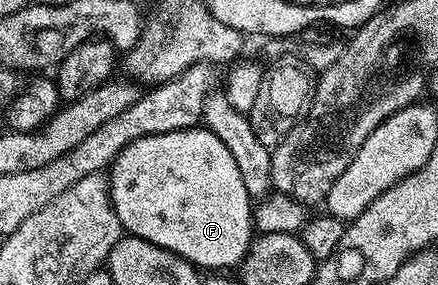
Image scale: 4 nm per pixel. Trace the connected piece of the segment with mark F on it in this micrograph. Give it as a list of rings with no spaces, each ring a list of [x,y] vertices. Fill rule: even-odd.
[[[195,126],[193,128],[185,128],[179,132],[165,132],[155,136],[145,136],[136,142],[132,142],[110,165],[108,183],[110,186],[110,203],[114,206],[114,213],[120,218],[123,229],[129,235],[139,236],[164,250],[175,252],[177,256],[183,256],[185,260],[199,269],[233,269],[242,263],[242,259],[245,258],[246,252],[250,249],[250,241],[252,239],[252,197],[248,194],[248,190],[244,190],[244,182],[240,179],[240,170],[236,166],[236,161],[232,159],[232,154],[228,154],[228,146],[224,146],[224,142],[220,142],[220,138],[216,138],[216,134],[212,134],[209,128],[205,126]]]

